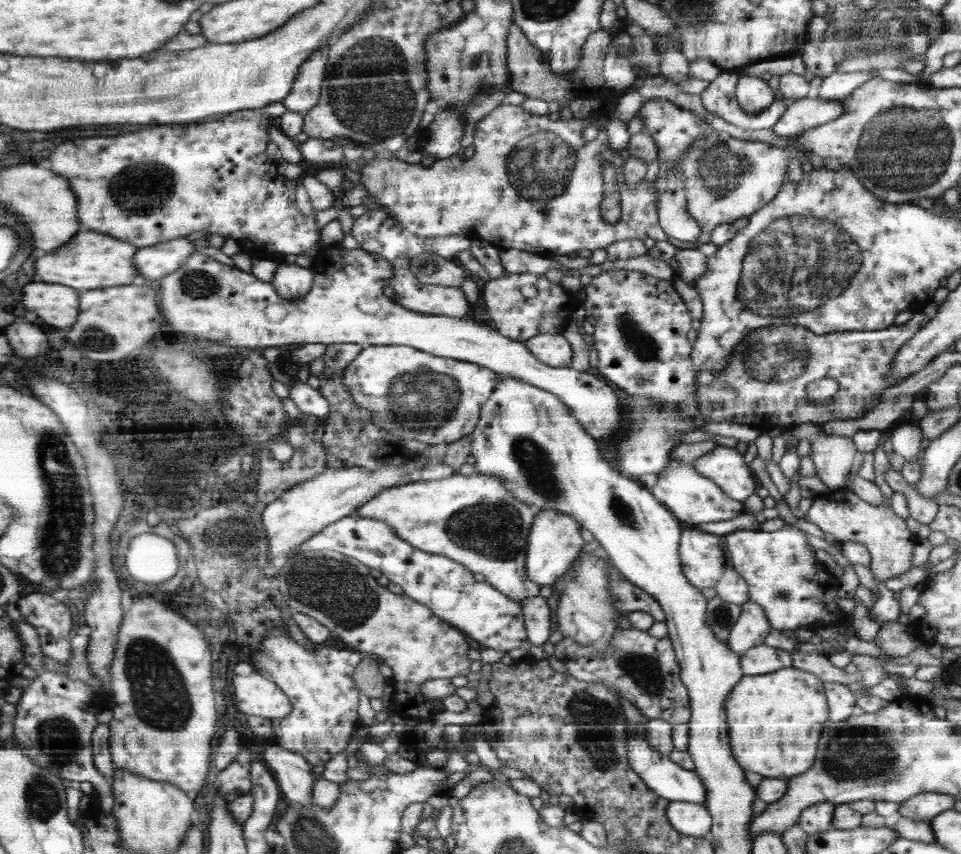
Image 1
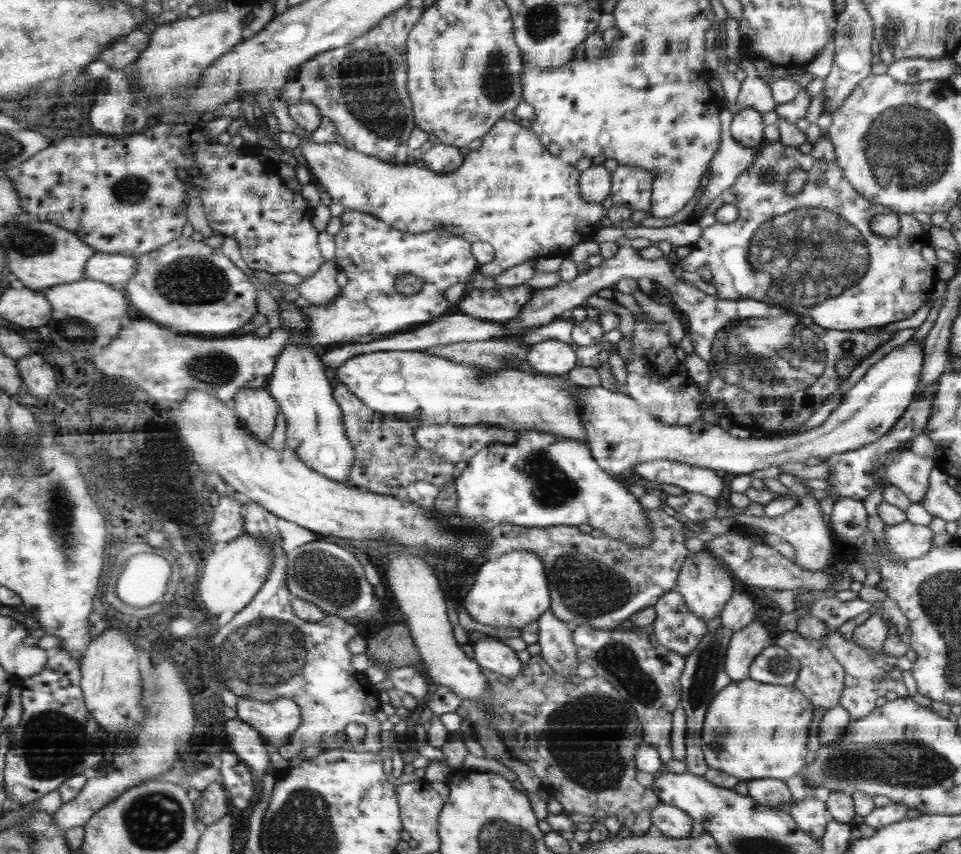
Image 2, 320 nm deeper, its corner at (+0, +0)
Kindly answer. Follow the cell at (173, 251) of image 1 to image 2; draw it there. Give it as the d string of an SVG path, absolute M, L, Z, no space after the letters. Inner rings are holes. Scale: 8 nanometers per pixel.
M96 252L86 266L86 278L100 280L110 285L125 284L138 269L136 256L122 253Z

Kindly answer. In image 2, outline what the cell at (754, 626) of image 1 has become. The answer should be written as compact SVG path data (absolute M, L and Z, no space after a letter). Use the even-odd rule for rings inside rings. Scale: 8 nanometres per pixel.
M757 619L742 630L733 633L725 658L725 671L730 681L748 679L749 666L752 661L764 648L774 644L774 639Z

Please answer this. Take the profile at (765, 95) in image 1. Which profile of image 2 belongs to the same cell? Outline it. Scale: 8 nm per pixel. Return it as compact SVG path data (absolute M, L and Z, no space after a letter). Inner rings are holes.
M754 108L741 110L731 119L731 134L742 146L761 144L766 138L765 128L761 112Z

